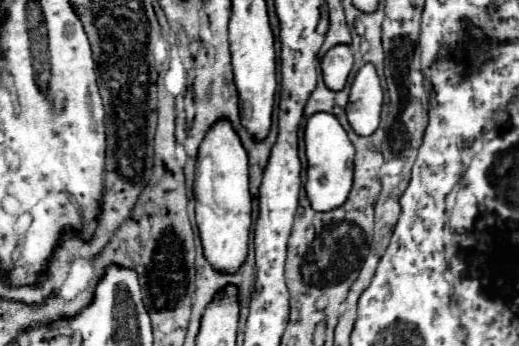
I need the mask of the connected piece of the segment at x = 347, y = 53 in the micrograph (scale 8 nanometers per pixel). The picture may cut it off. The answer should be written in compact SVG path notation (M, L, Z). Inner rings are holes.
M339 45L339 47L333 47L331 51L327 51L327 55L321 61L325 85L331 91L341 91L347 83L351 67L353 67L353 53L351 53L349 45Z

